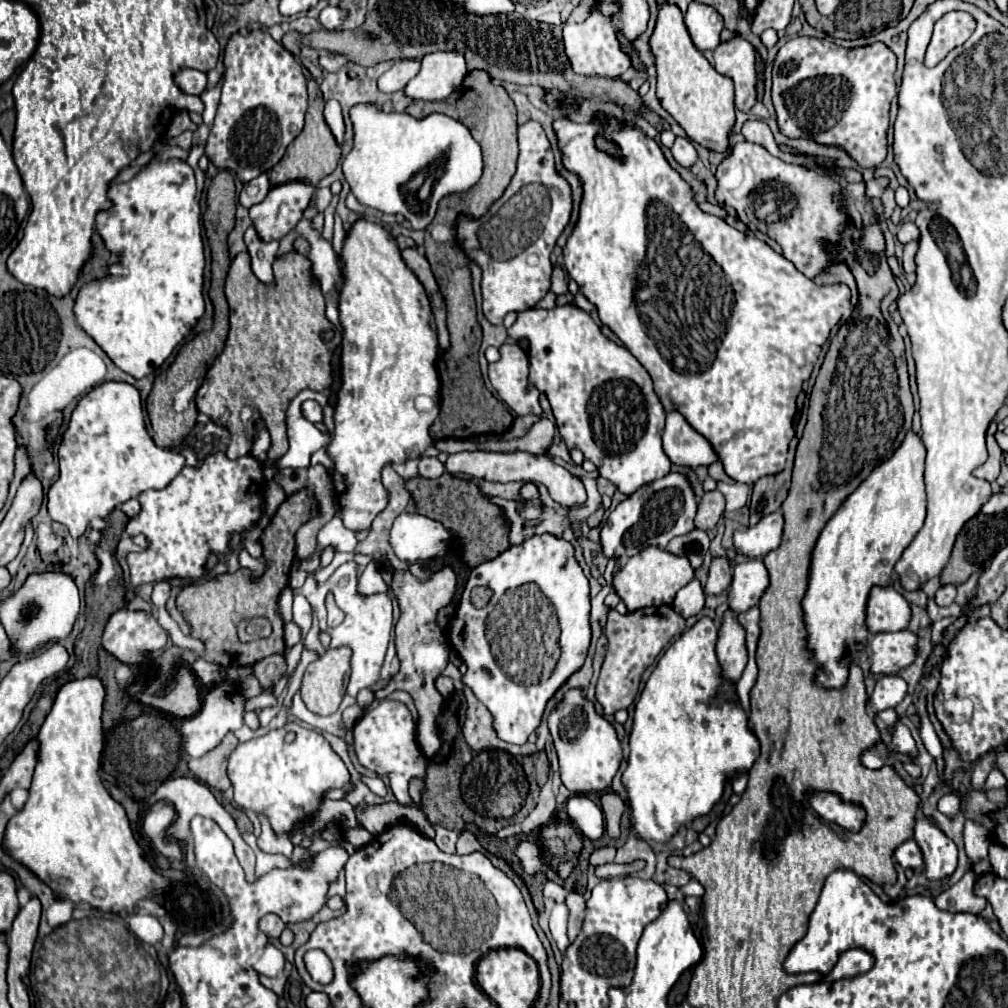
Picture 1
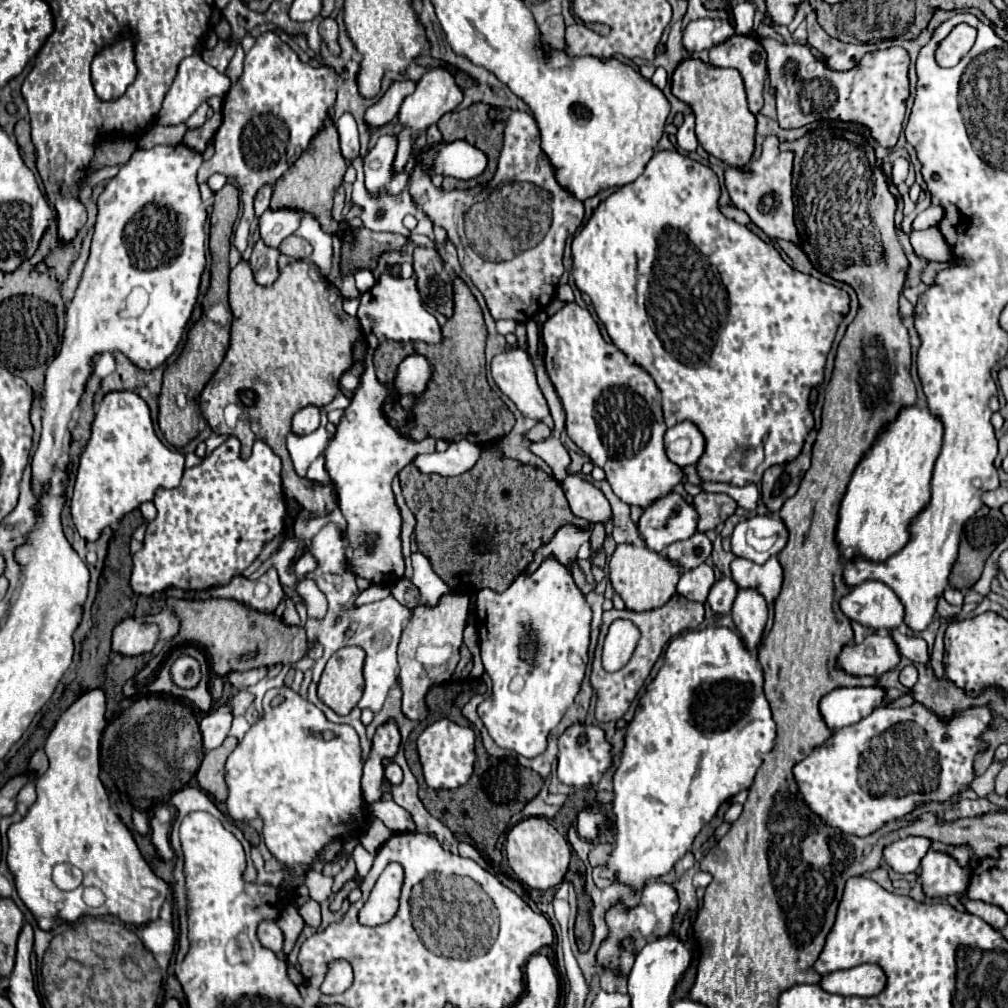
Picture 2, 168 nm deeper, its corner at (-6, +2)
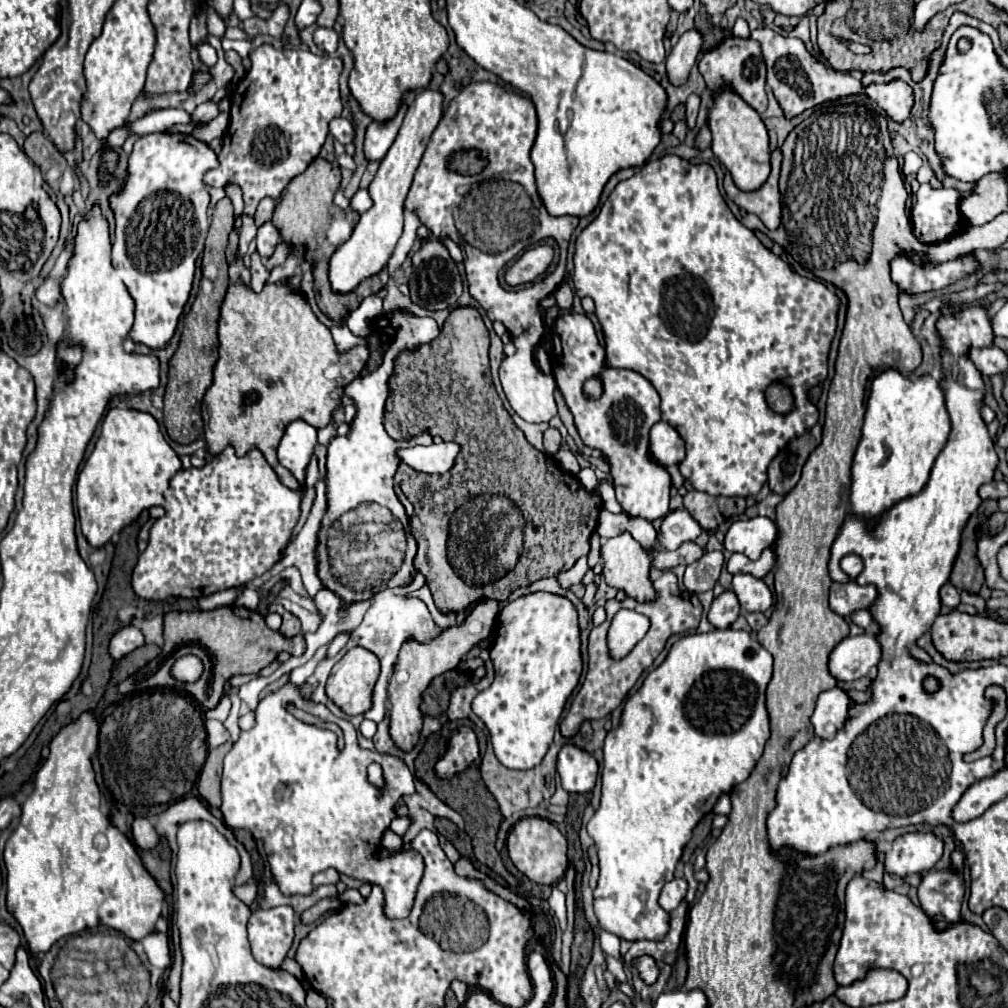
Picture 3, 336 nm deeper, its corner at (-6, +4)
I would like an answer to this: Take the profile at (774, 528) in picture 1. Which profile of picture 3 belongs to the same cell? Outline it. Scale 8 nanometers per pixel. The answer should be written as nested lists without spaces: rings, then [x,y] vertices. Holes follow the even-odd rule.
[[[768,517],[740,519],[734,521],[724,537],[724,547],[730,553],[744,553],[750,559],[758,559],[758,555],[770,547],[778,537],[778,529],[774,521]]]

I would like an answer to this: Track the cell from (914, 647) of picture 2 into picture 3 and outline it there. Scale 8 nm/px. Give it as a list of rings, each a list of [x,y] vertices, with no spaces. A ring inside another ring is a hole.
[[[854,611],[854,615],[850,615],[852,617],[852,621],[856,623],[856,625],[860,625],[866,633],[880,633],[880,629],[878,629],[878,625],[874,623],[874,619],[872,619],[872,615],[868,613],[868,611]]]

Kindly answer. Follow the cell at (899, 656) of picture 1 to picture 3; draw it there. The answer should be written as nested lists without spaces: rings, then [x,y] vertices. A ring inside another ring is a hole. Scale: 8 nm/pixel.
[[[862,633],[842,639],[830,653],[828,669],[836,681],[854,681],[874,671],[882,649],[874,635]]]

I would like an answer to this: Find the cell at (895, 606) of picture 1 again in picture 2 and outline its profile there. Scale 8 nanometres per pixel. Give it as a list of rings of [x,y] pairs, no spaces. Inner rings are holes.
[[[864,581],[840,601],[842,611],[864,627],[890,631],[904,623],[904,605],[882,581]]]

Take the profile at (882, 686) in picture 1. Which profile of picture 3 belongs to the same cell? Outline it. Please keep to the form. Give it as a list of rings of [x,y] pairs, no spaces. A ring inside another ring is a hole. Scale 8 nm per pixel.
[[[834,687],[830,691],[820,693],[816,703],[818,707],[810,717],[814,733],[822,739],[834,739],[834,735],[838,733],[838,729],[844,725],[848,717],[848,707],[852,705],[852,701],[848,699],[846,691]]]

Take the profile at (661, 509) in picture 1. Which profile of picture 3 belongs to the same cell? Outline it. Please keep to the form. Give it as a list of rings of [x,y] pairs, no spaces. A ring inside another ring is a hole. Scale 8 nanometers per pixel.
[[[672,511],[662,521],[660,531],[660,543],[664,549],[678,549],[686,541],[696,541],[702,533],[700,525],[694,521],[694,517],[684,511]]]

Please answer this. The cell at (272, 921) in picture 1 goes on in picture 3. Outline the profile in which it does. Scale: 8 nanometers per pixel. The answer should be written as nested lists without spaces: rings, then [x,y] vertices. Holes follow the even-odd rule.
[[[292,907],[254,911],[248,921],[248,939],[258,963],[270,969],[280,969],[294,939]]]

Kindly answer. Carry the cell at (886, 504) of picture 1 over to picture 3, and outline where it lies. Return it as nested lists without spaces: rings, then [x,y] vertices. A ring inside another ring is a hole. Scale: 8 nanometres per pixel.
[[[886,369],[876,375],[870,385],[862,439],[852,465],[852,511],[872,521],[898,501],[920,493],[930,477],[934,459],[946,445],[948,435],[950,417],[940,381],[928,373],[910,377],[898,369]],[[884,445],[890,449],[890,457],[884,455]]]

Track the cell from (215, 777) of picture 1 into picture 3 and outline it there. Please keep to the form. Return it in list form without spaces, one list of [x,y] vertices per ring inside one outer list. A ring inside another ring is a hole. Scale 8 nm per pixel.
[[[232,741],[208,749],[208,757],[206,763],[202,767],[200,773],[200,781],[198,781],[198,793],[200,797],[212,805],[212,807],[220,807],[222,799],[220,799],[220,777],[222,777],[222,761],[226,757],[226,753],[232,749]]]

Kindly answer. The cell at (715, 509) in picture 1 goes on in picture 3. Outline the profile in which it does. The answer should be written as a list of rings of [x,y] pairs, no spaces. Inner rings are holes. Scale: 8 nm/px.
[[[688,491],[684,495],[686,511],[698,521],[702,529],[716,529],[722,521],[742,515],[746,511],[744,497],[712,497],[698,491]]]

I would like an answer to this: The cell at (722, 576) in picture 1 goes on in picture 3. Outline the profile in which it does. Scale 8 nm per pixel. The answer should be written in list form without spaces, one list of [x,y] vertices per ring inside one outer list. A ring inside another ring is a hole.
[[[724,591],[720,597],[714,599],[710,611],[708,611],[708,621],[716,629],[728,629],[740,615],[740,603],[732,591]]]

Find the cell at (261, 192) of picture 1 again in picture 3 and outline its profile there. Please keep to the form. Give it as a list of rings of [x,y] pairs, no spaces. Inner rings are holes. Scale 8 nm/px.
[[[262,199],[260,205],[258,205],[258,211],[254,215],[254,221],[256,221],[256,227],[260,227],[262,223],[270,221],[272,219],[272,213],[274,213],[274,207],[276,207],[276,201],[274,199]]]

